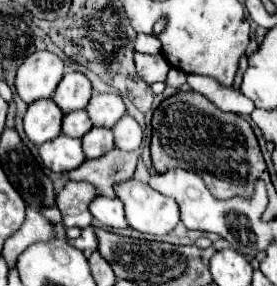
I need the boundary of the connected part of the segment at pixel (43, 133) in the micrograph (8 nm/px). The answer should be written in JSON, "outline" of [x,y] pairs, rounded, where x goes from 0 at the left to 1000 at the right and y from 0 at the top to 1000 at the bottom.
{"outline":[[[134,350],[90,392],[90,469],[126,510],[148,510],[220,469],[220,420],[227,392],[191,350]]]}

